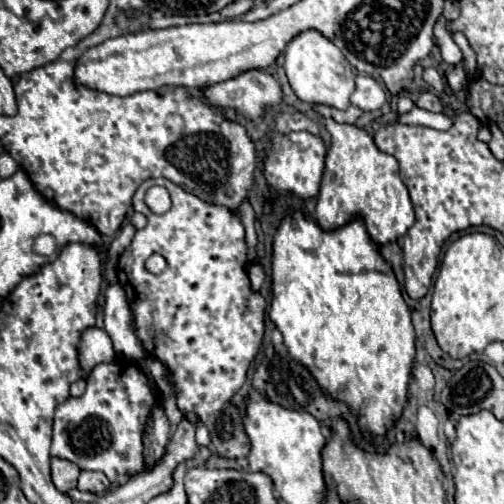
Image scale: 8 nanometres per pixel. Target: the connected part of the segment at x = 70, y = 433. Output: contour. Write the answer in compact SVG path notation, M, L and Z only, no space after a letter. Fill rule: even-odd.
M121 361L97 365L87 375L85 393L55 409L51 457L67 459L83 471L101 471L113 485L125 485L143 469L143 433L157 397L149 373L127 371Z

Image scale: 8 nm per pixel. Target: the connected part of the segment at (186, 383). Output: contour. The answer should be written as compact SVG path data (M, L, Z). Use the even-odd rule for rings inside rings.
M169 179L143 181L135 191L133 209L147 217L147 225L135 233L133 243L119 257L117 277L131 303L137 337L151 357L167 365L171 383L177 389L177 405L185 411L193 411L201 421L205 421L211 413L219 411L223 403L235 395L235 391L241 389L247 377L247 367L257 355L263 339L265 299L259 293L253 293L249 287L249 277L245 271L247 247L241 219L225 207L201 201ZM151 185L165 185L171 193L173 205L163 215L153 215L143 201L143 195ZM153 253L163 255L167 261L167 269L161 275L153 275L143 267Z

